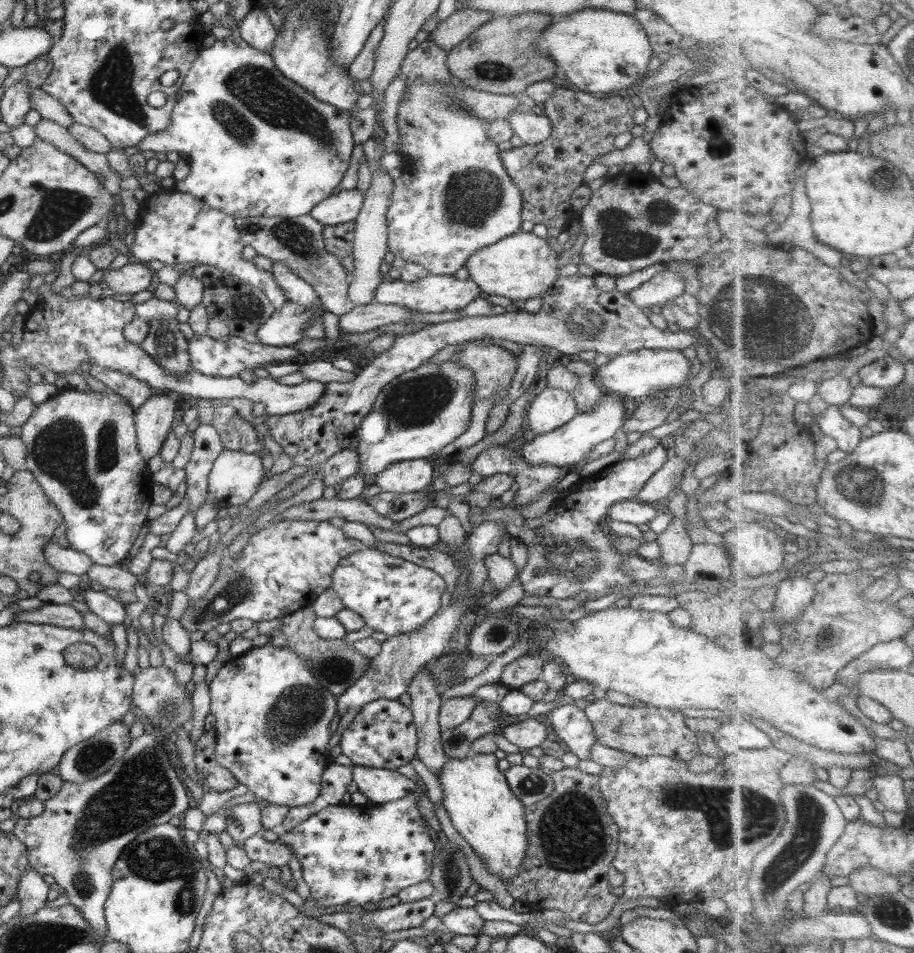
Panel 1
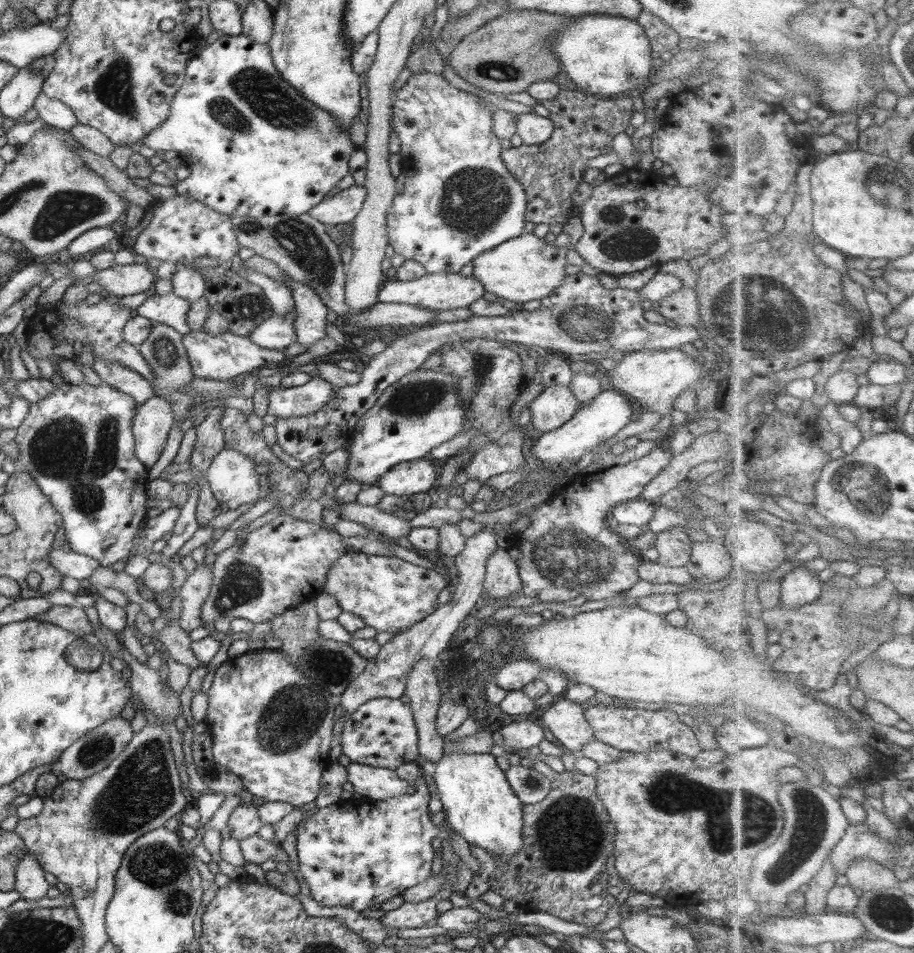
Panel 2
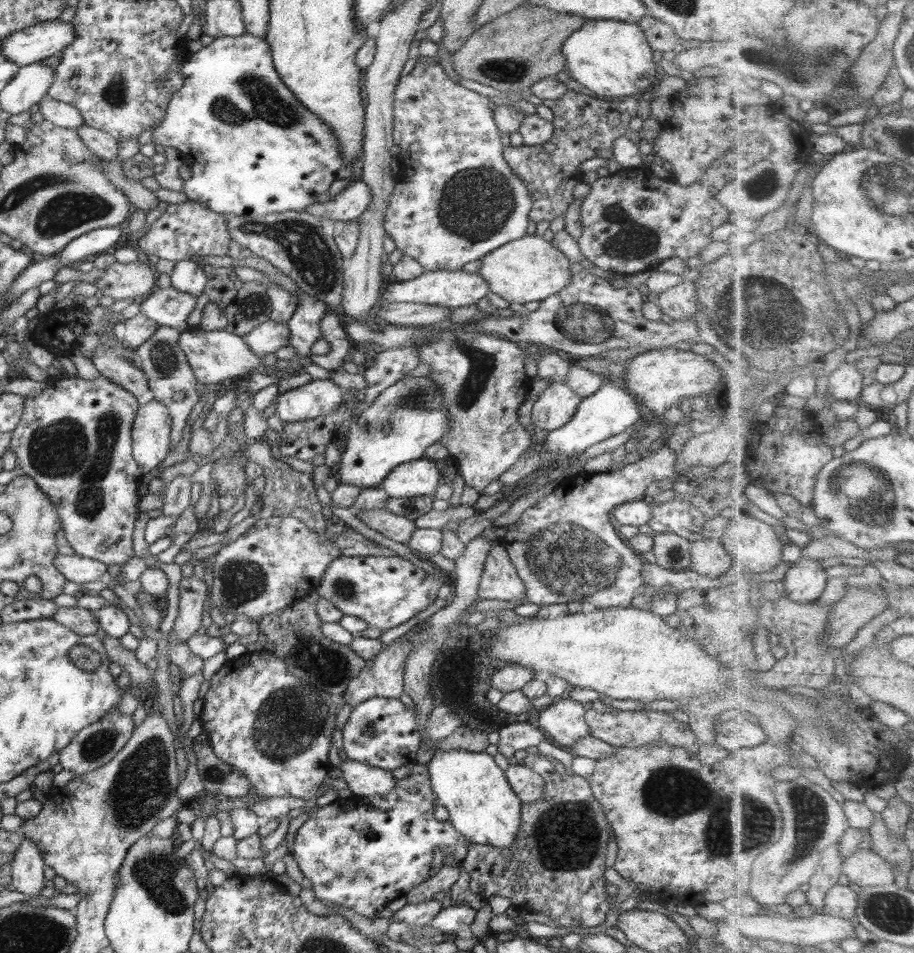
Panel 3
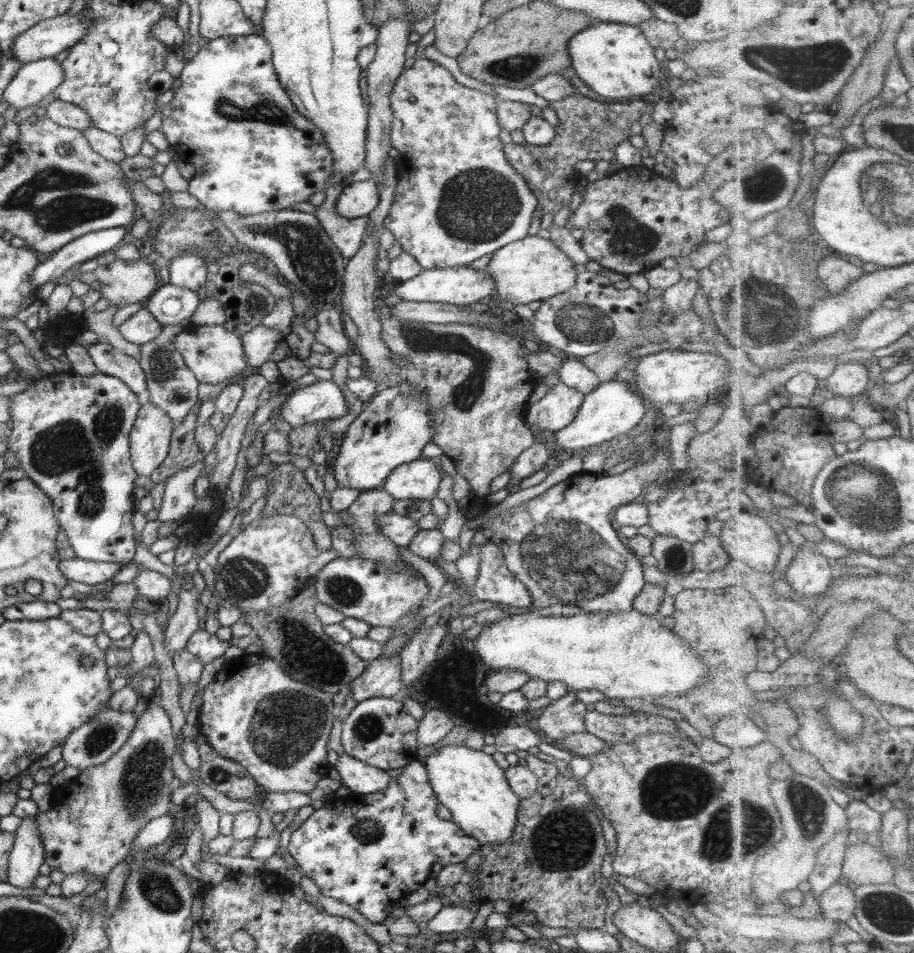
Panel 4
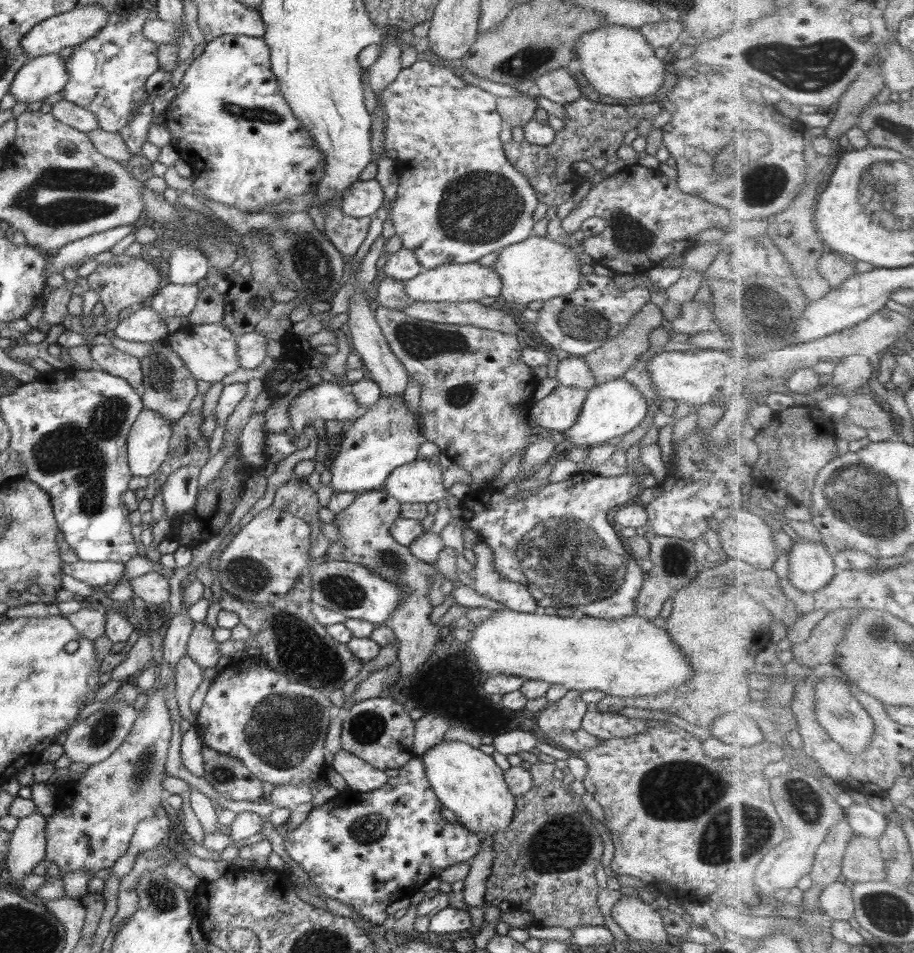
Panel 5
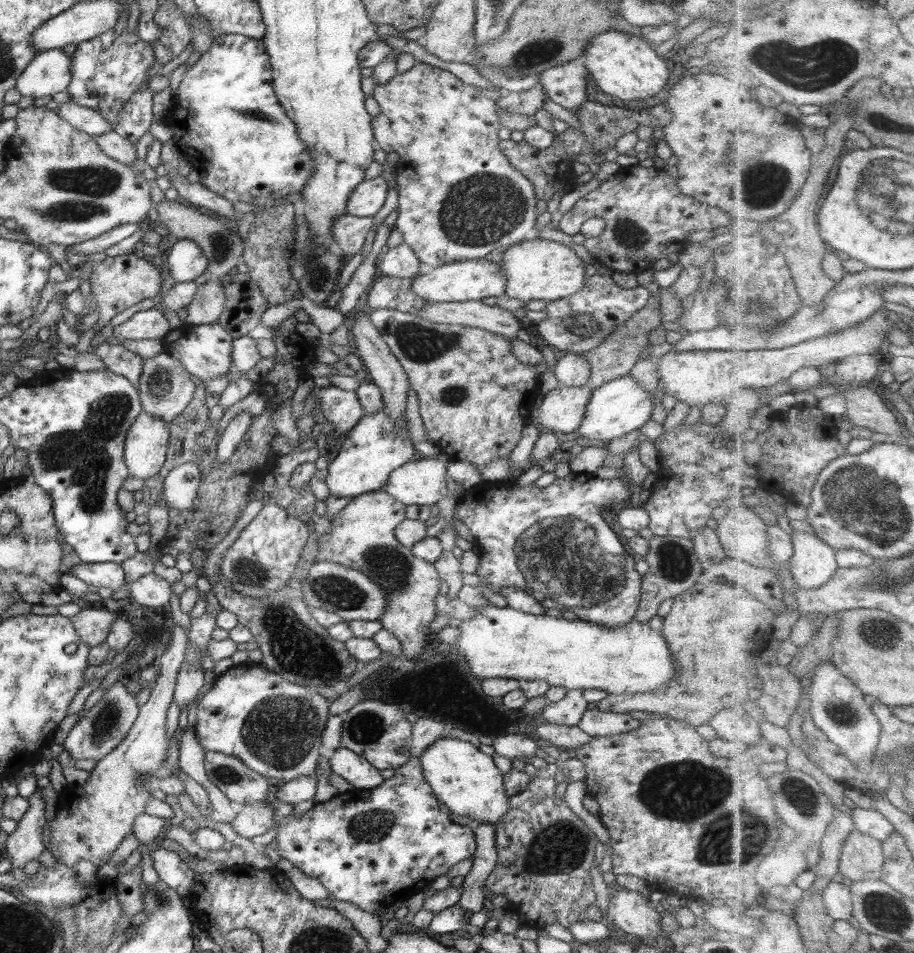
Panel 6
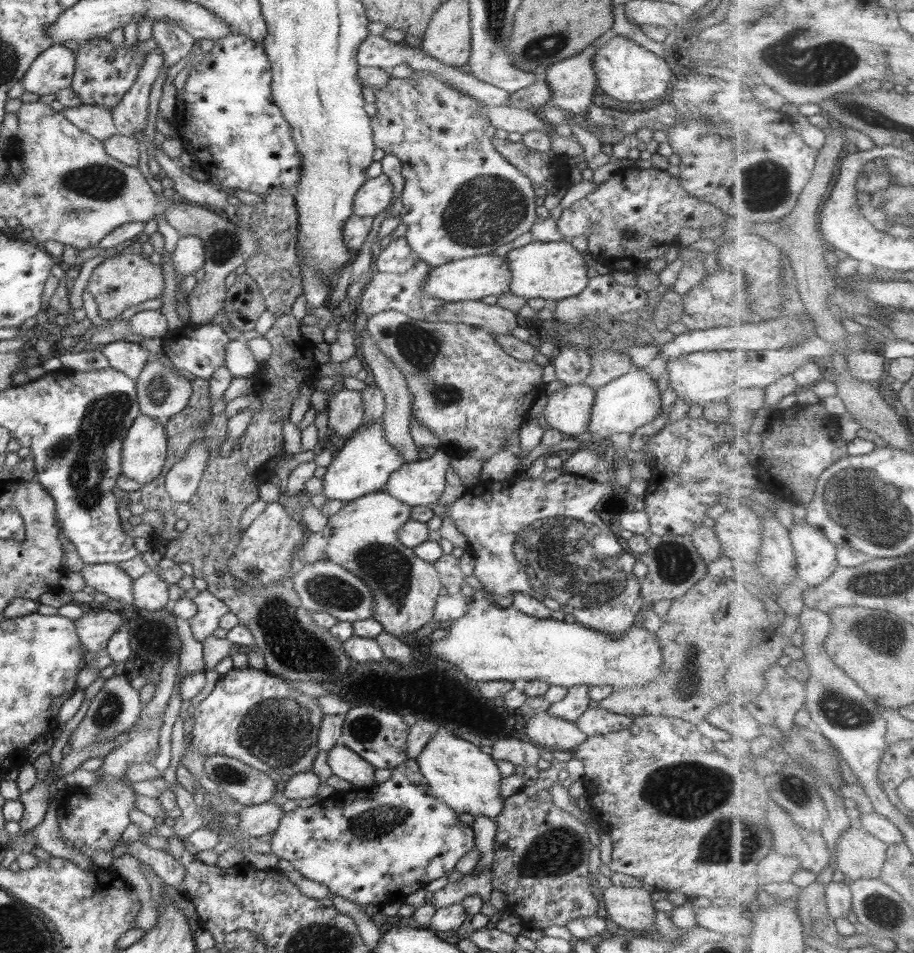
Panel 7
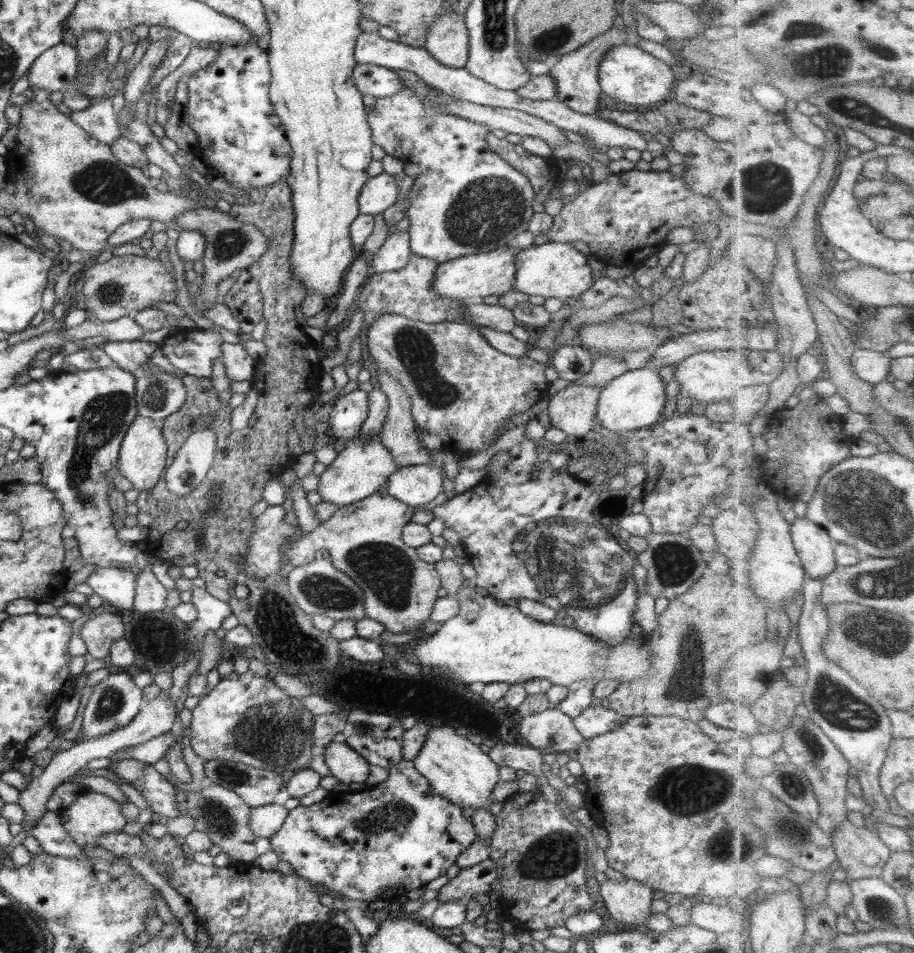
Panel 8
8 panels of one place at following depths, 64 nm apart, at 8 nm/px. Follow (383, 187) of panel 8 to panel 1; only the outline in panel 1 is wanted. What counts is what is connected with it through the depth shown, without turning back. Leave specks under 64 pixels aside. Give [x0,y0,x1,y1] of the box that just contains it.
[309,188,364,225]

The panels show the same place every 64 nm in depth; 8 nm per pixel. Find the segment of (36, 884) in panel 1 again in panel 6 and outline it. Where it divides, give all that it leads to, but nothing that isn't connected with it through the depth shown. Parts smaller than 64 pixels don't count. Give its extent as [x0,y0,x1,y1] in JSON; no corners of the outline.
[5,790,47,869]

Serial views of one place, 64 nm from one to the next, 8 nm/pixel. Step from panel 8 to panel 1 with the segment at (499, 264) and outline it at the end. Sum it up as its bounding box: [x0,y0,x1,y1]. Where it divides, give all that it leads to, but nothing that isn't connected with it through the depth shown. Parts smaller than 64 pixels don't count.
[375,275,482,312]

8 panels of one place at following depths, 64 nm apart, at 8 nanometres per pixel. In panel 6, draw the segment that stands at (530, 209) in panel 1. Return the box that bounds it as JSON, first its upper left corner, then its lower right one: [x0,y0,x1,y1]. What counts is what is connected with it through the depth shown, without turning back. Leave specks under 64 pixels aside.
[499,101,672,200]

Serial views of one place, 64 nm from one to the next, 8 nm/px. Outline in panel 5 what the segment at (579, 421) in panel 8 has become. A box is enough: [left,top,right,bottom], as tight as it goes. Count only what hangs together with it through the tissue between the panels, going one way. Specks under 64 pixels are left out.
[529,384,588,434]

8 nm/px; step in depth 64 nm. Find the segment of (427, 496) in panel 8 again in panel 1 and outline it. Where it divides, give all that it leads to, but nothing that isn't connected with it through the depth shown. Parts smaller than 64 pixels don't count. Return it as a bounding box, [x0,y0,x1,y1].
[371,459,434,494]

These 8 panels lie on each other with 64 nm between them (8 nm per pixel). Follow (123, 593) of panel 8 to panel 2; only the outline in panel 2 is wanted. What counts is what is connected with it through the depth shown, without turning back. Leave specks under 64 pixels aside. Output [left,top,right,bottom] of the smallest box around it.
[49,546,100,580]

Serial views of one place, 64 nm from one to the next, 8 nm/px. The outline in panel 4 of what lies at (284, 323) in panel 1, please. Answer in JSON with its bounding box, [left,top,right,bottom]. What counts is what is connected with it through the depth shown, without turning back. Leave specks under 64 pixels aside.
[240,325,284,370]

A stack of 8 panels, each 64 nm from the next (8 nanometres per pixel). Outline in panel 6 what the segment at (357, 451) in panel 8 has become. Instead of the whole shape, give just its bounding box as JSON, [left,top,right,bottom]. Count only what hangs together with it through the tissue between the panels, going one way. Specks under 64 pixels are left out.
[325,408,418,498]

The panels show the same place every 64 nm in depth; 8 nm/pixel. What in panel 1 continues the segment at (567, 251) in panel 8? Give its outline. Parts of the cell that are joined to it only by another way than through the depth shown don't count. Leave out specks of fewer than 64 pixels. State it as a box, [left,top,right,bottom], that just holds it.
[465,230,562,300]

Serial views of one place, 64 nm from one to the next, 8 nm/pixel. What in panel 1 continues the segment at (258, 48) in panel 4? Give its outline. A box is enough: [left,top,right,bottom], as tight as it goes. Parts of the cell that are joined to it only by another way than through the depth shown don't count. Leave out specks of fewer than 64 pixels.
[136,31,355,218]

